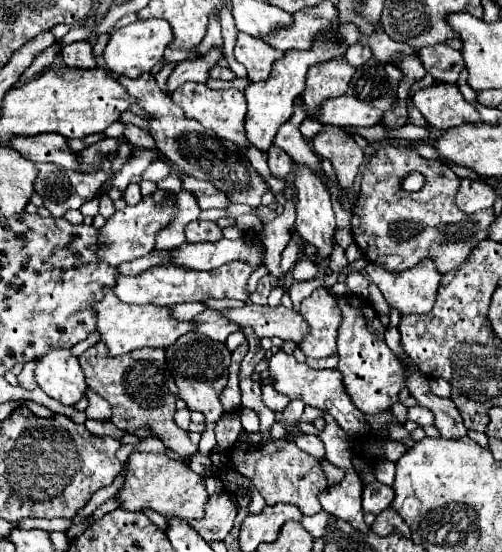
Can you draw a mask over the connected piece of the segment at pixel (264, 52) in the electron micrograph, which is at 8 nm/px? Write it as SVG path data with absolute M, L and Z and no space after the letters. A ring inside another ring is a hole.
M238 33L234 57L248 69L248 77L252 81L262 81L270 75L272 63L282 57L282 51L270 47L264 41L254 41L254 37L246 33Z

